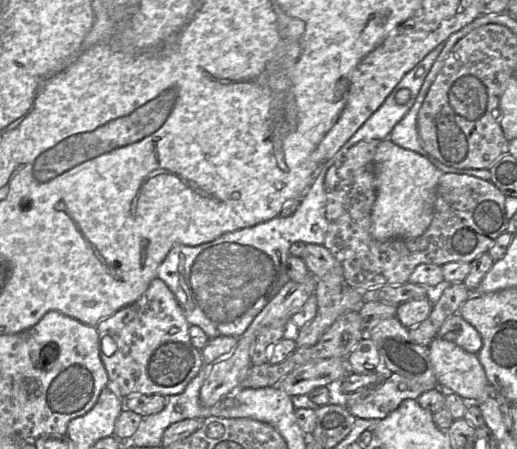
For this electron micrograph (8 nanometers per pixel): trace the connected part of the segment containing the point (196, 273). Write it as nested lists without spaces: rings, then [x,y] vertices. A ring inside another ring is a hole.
[[[440,44],[424,57],[412,70],[410,70],[387,96],[381,106],[369,117],[369,119],[351,136],[337,153],[321,166],[312,185],[304,193],[296,211],[287,217],[276,216],[266,222],[252,227],[242,228],[225,233],[217,239],[198,246],[174,245],[157,270],[157,278],[164,281],[184,311],[186,320],[190,325],[199,326],[209,339],[218,336],[231,336],[240,338],[254,318],[276,296],[280,289],[290,281],[286,272],[286,262],[290,256],[290,246],[295,242],[305,244],[313,243],[323,245],[328,231],[326,219],[326,196],[324,193],[324,180],[329,168],[356,143],[360,141],[384,140],[389,137],[391,131],[399,123],[413,106],[415,99],[432,68],[435,60],[441,53],[444,44]],[[401,89],[410,90],[411,97],[406,104],[400,105],[395,101],[397,92]]]

